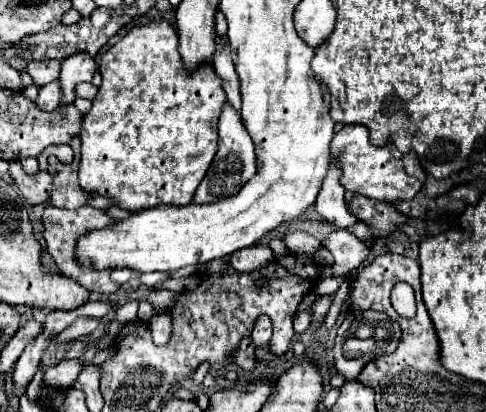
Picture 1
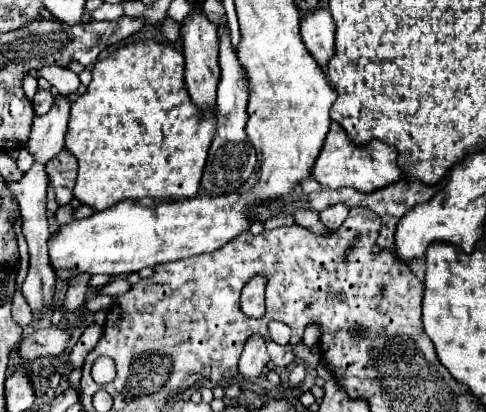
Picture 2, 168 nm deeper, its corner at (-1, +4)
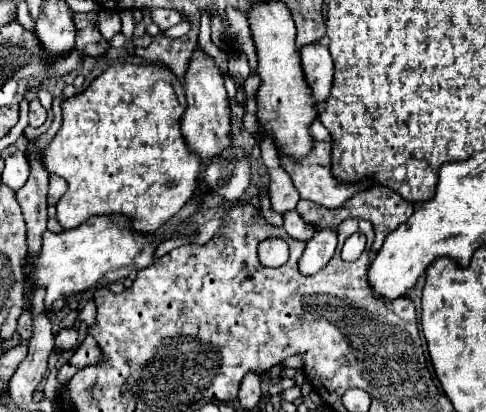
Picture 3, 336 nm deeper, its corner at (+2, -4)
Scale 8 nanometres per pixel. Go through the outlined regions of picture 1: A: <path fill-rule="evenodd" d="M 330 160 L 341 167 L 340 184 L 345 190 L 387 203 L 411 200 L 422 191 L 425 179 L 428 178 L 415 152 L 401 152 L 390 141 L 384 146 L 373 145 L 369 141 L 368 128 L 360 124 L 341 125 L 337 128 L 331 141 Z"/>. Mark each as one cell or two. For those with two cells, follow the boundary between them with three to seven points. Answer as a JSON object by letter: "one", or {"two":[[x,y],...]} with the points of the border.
{"A":"one"}

